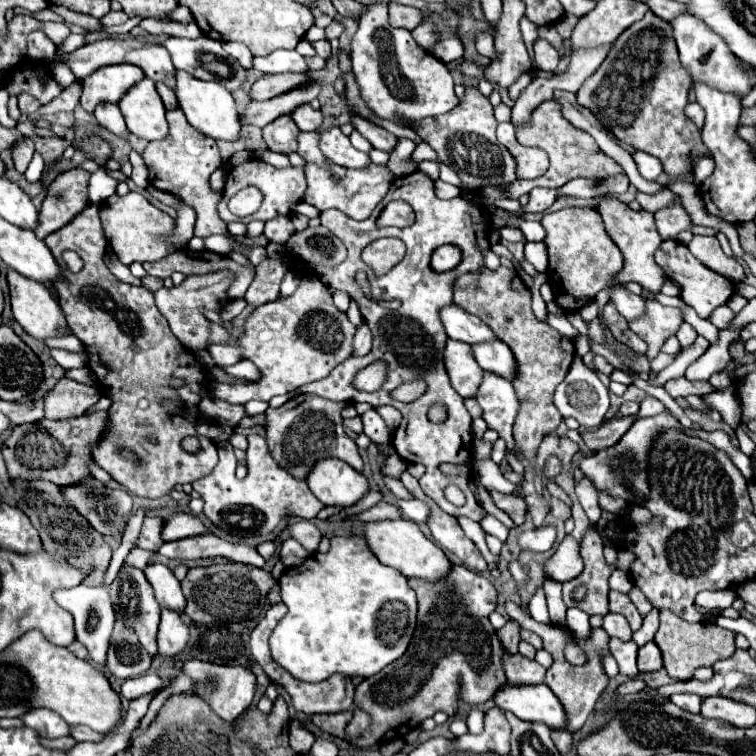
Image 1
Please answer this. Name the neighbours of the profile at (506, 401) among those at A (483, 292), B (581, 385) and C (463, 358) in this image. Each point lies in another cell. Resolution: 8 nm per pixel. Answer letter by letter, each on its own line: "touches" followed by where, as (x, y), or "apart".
A: touches (517, 412)
B: apart
C: touches (480, 383)

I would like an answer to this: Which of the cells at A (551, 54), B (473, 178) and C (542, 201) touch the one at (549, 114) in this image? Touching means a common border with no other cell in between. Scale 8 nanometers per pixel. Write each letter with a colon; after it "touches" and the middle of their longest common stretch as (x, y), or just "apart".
A: apart
B: touches (497, 183)
C: touches (542, 186)

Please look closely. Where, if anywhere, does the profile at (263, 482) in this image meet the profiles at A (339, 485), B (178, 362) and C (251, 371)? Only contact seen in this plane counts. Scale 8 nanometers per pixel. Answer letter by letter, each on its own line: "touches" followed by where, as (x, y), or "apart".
A: touches (313, 494)
B: touches (213, 468)
C: apart

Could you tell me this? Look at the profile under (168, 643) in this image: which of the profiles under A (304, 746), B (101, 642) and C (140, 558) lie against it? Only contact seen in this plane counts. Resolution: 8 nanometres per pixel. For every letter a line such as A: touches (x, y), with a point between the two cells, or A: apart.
A: apart
B: apart
C: apart

